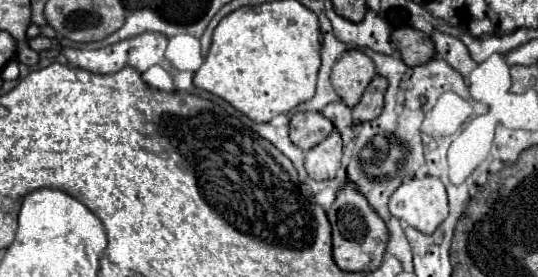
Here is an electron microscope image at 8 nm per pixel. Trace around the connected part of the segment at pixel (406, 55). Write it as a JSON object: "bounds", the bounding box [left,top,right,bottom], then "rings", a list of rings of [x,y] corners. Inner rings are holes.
{"bounds":[391,27,435,67],"rings":[[[401,27],[391,35],[391,41],[397,45],[405,65],[417,67],[433,59],[435,55],[435,45],[433,39],[413,27]]]}

